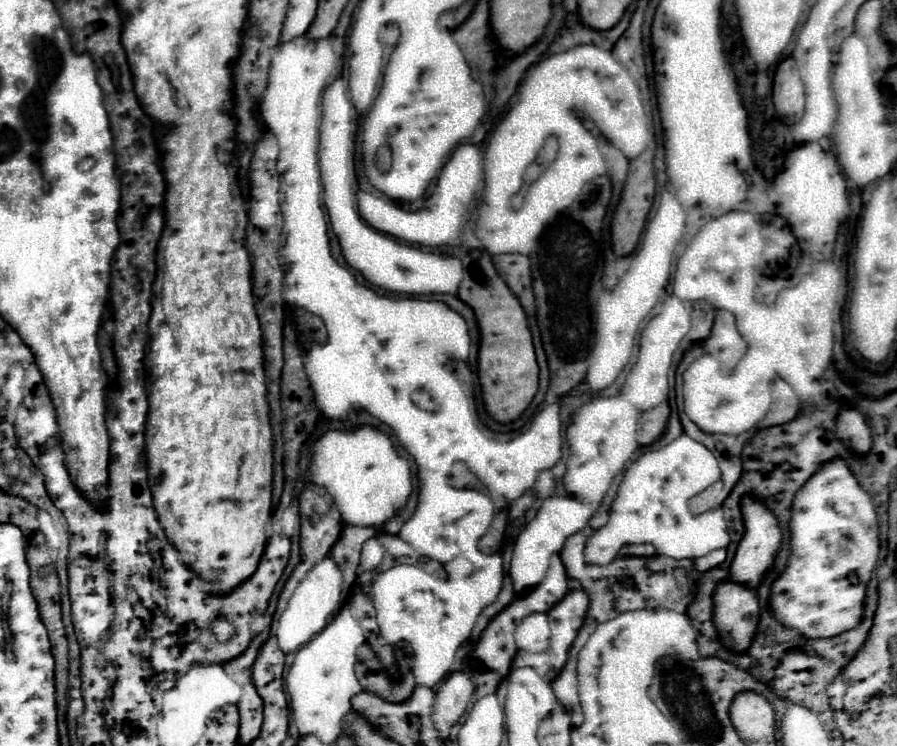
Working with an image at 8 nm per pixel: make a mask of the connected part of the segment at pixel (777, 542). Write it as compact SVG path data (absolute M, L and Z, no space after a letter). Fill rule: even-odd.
M747 498L747 506L743 506L743 518L745 518L745 536L739 542L737 554L733 558L733 564L729 570L729 580L737 582L741 586L747 586L747 588L757 588L761 584L765 572L775 562L777 550L781 546L781 530L779 530L777 518L769 510L763 510L763 506L759 506L759 502L751 502L751 498Z

